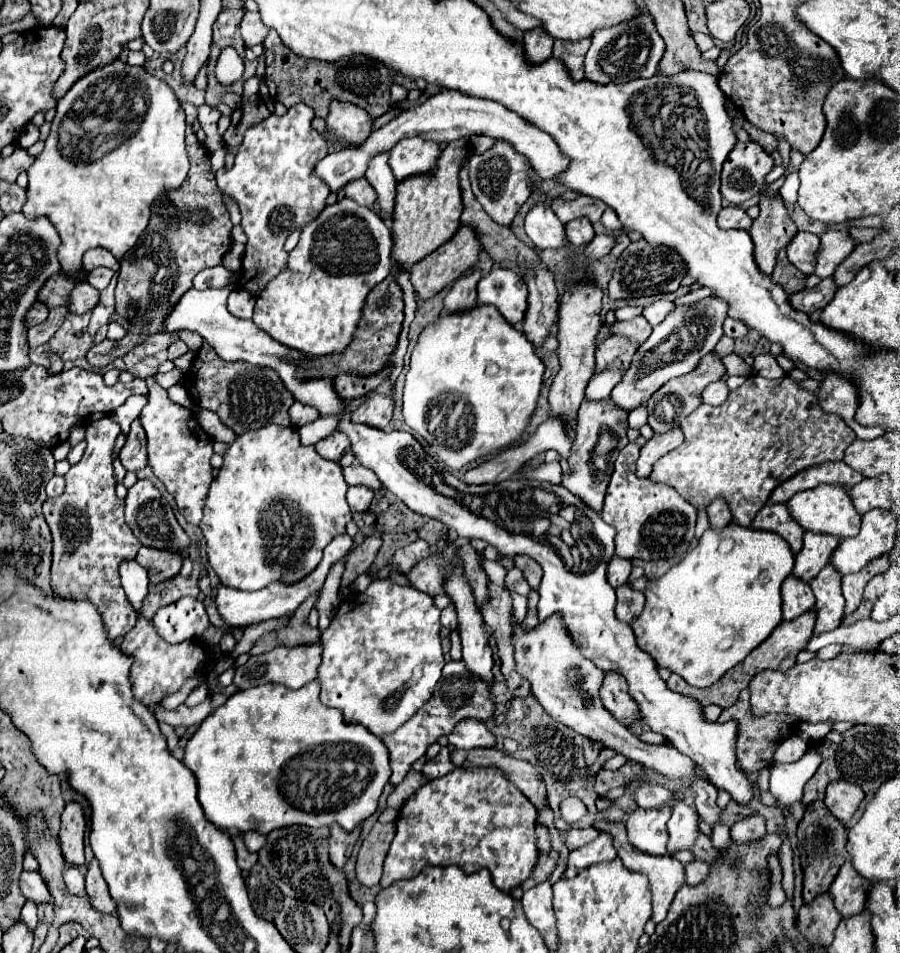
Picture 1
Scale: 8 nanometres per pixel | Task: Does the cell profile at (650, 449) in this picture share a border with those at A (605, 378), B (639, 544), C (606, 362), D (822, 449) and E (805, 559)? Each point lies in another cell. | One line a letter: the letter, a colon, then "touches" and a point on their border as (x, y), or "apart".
A: apart
B: touches (635, 466)
C: apart
D: touches (668, 452)
E: apart

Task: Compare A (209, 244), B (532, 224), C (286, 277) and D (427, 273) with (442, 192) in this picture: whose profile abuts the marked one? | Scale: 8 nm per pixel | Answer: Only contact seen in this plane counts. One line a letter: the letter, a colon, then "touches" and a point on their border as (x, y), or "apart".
A: apart
B: apart
C: touches (393, 245)
D: touches (436, 249)

